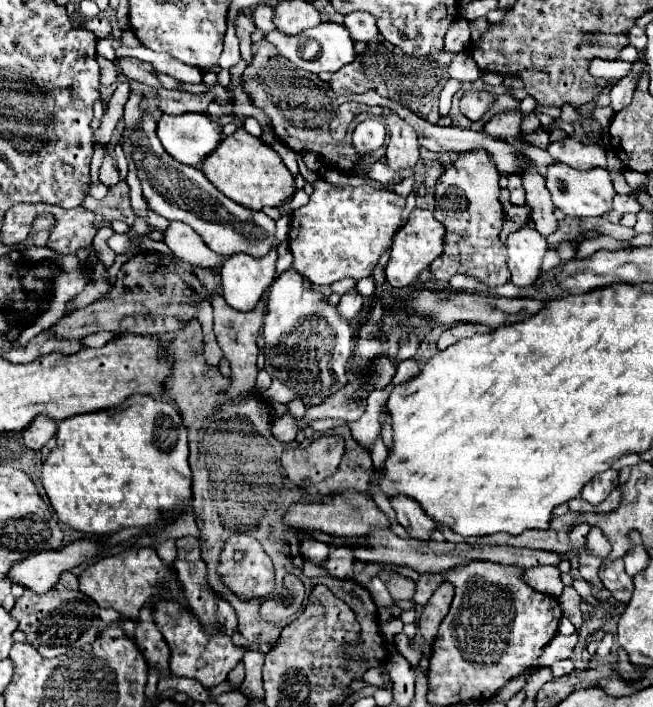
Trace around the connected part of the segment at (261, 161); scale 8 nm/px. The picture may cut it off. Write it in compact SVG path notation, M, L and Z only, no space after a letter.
M237 128L231 136L225 136L219 146L209 156L205 156L199 168L205 172L205 176L209 176L215 188L251 210L261 210L263 206L279 206L295 192L295 180L283 164L281 156L243 128Z

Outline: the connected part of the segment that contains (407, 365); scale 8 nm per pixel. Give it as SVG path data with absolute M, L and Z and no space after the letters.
M405 360L397 366L397 374L393 376L393 384L399 384L399 382L405 382L409 380L411 376L415 376L419 372L419 364L415 360Z

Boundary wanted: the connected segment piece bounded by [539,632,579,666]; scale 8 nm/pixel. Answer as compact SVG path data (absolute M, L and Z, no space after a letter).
M577 632L571 634L571 636L557 634L557 636L543 648L543 652L541 652L539 658L545 660L545 666L551 666L551 664L555 664L555 662L559 662L559 660L565 660L565 658L569 658L569 656L573 654L573 648L575 648L577 640L579 640L579 634L577 634Z

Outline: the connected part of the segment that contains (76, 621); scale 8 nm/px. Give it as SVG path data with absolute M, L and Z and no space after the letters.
M63 572L59 582L45 594L35 594L25 588L23 596L15 602L11 616L19 622L19 630L27 636L27 642L43 658L55 658L69 652L69 648L93 644L101 630L99 606L79 590L79 578L73 572Z

